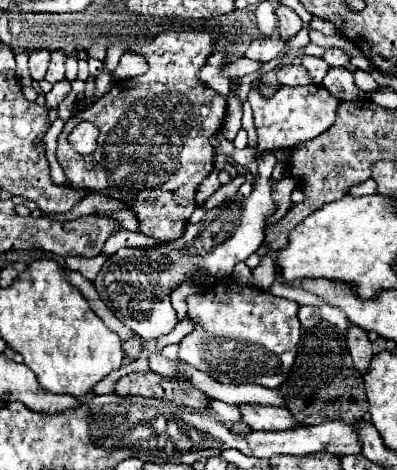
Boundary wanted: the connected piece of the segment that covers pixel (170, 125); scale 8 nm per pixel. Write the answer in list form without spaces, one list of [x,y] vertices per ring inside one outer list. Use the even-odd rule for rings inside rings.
[[[165,30],[151,38],[135,40],[133,48],[129,46],[129,52],[145,56],[145,60],[149,62],[149,72],[123,82],[115,82],[115,88],[111,88],[103,98],[99,98],[99,102],[77,110],[75,116],[65,122],[65,128],[57,138],[57,160],[61,162],[69,184],[75,188],[89,188],[105,196],[131,202],[141,232],[145,236],[153,236],[155,240],[173,240],[181,236],[183,226],[195,210],[197,186],[213,170],[215,148],[209,144],[209,138],[221,130],[221,122],[227,112],[227,100],[213,88],[203,84],[197,74],[207,64],[217,44],[217,38],[221,36],[223,30]],[[81,120],[89,120],[99,126],[99,146],[93,154],[87,156],[77,154],[67,142],[69,132]]]

